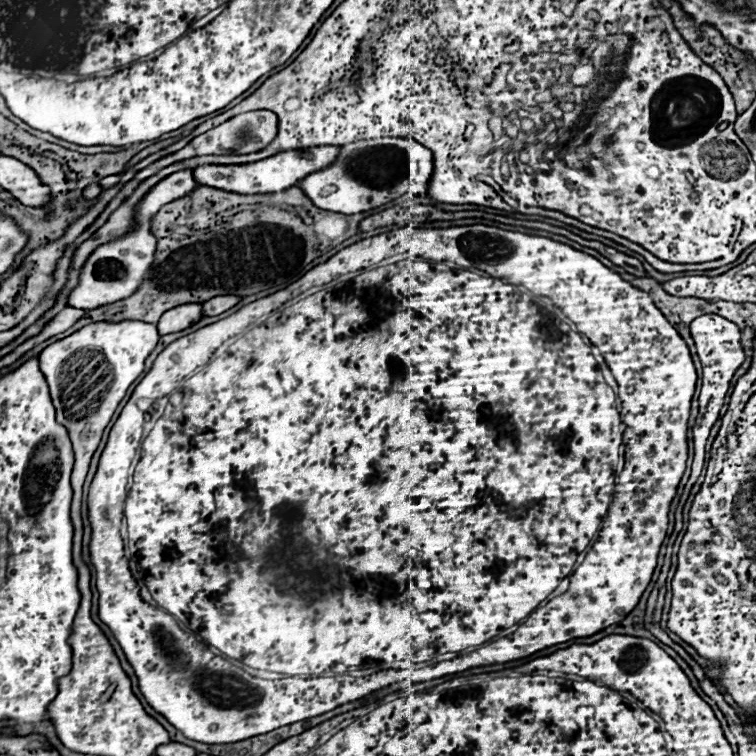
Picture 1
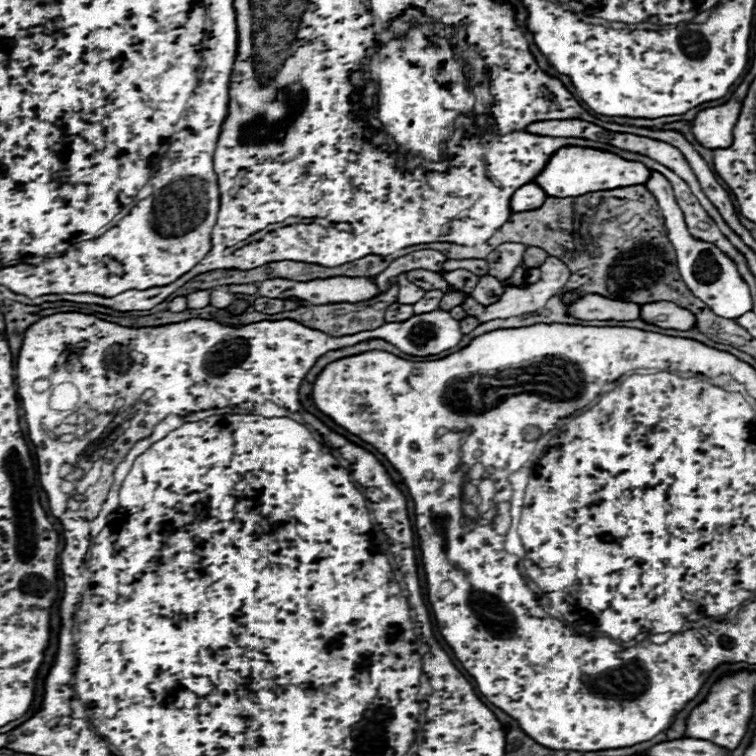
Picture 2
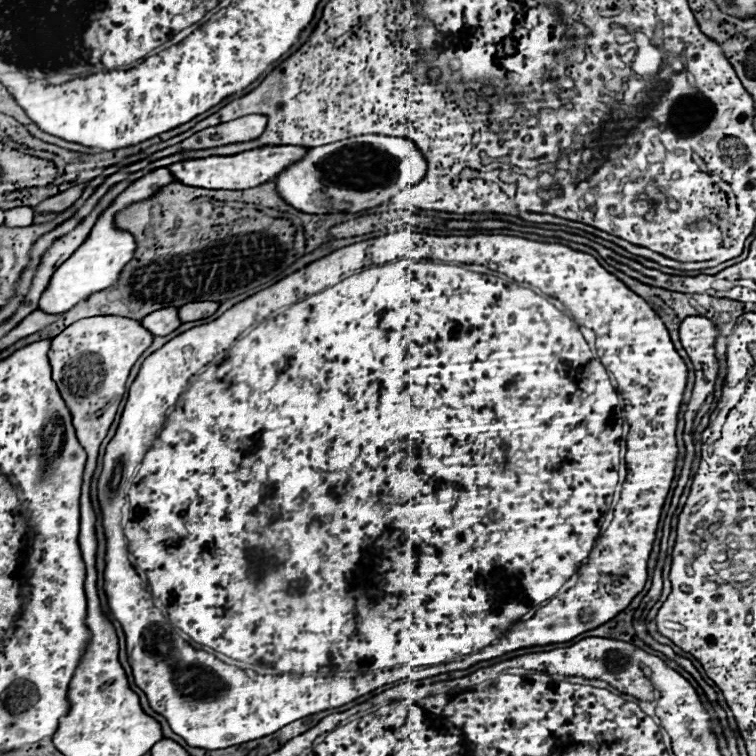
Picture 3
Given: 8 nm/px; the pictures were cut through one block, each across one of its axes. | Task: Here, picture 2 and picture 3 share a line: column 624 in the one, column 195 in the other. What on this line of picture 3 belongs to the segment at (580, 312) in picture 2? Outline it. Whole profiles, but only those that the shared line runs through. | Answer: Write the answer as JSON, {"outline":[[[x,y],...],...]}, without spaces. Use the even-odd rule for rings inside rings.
{"outline":[[[192,302],[180,306],[180,320],[182,322],[194,322],[212,316],[218,310],[220,302]]]}

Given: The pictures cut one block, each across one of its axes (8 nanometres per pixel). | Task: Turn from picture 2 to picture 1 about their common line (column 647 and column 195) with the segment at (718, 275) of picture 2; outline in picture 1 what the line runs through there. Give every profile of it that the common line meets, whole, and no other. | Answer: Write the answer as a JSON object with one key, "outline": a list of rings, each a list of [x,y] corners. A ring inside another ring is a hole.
{"outline":[[[192,170],[174,172],[174,174],[166,176],[164,180],[160,180],[156,186],[152,186],[152,190],[148,190],[148,194],[134,206],[134,228],[128,234],[98,246],[94,250],[94,254],[90,254],[90,258],[84,262],[84,266],[78,274],[78,284],[68,294],[68,306],[88,310],[88,308],[118,302],[118,300],[134,294],[136,288],[142,284],[142,278],[154,260],[156,238],[150,232],[152,216],[164,204],[182,198],[184,194],[192,192],[196,186],[198,186],[198,182],[192,178]]]}

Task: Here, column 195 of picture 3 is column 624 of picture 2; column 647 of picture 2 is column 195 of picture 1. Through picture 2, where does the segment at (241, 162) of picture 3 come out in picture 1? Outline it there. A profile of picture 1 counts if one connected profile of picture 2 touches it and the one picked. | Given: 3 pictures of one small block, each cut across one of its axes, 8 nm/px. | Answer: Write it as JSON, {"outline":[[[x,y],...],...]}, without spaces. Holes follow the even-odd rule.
{"outline":[[[320,146],[320,148],[308,148],[308,150],[288,150],[284,154],[274,154],[272,158],[264,158],[260,162],[248,162],[248,164],[208,164],[194,168],[194,178],[202,186],[236,192],[236,194],[270,194],[280,192],[296,182],[300,182],[304,176],[326,168],[332,164],[338,156],[338,146]]]}

